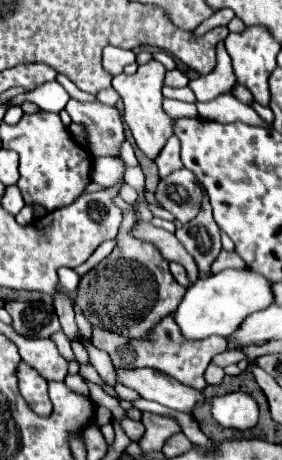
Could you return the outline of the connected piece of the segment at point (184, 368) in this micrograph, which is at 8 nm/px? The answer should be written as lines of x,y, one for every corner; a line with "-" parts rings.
172,313
160,319
156,327
152,327
152,333
148,333
144,339
124,339
122,335
116,335
106,329
92,327
92,345
106,351
114,363
116,369
140,369
140,367
152,367
156,371
162,371
166,375
175,378
184,385
197,390
203,390
208,383
204,381
204,371
214,355
228,349
228,341
224,337
210,337
202,341
188,341
180,335
180,327
176,327
176,321
172,319

